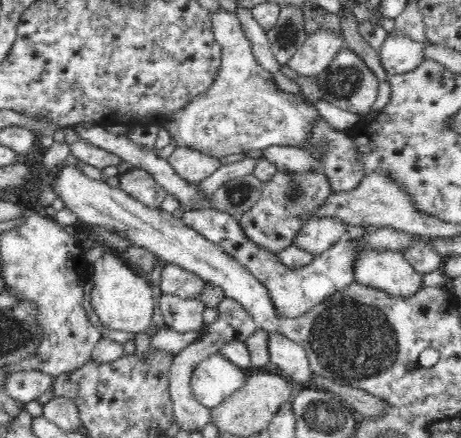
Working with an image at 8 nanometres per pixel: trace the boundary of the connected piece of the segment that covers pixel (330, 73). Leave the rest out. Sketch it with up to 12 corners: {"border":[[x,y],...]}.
{"border":[[348,47],[317,76],[322,99],[367,114],[379,89]]}

